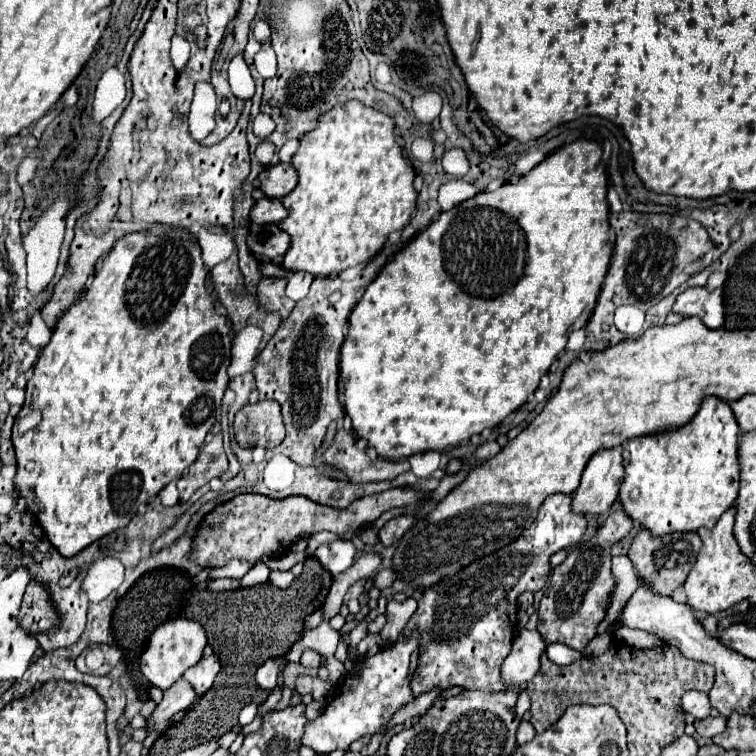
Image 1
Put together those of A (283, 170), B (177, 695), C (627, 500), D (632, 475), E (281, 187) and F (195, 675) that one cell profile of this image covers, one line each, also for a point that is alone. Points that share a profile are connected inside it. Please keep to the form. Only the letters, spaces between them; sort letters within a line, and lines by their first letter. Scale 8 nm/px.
A E
B
C D
F

